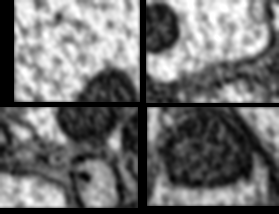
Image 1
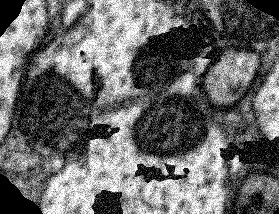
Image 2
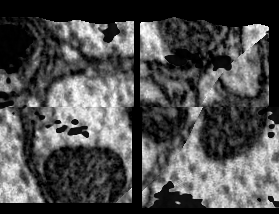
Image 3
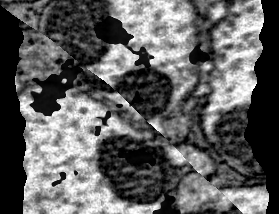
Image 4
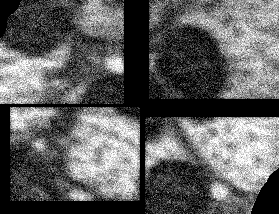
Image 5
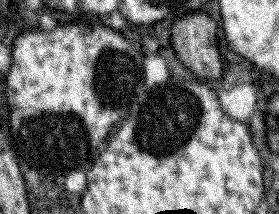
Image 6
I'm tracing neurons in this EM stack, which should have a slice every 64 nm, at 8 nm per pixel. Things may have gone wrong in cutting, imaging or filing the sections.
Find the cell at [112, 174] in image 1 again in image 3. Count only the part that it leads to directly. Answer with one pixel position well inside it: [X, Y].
[241, 71]

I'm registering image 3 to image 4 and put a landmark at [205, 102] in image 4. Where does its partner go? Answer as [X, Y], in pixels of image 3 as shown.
[158, 72]

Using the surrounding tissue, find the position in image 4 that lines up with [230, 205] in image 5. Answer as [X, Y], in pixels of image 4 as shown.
[49, 68]

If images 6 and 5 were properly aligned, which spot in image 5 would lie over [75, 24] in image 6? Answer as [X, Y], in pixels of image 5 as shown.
[77, 114]

